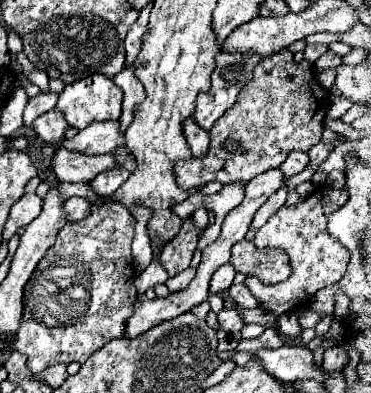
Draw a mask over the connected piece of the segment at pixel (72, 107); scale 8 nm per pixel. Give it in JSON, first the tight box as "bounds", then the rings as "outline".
{"bounds":[57,75,123,129],"outline":[[[105,75],[85,77],[65,85],[57,109],[75,129],[85,129],[93,121],[117,121],[121,115],[123,91]]]}

